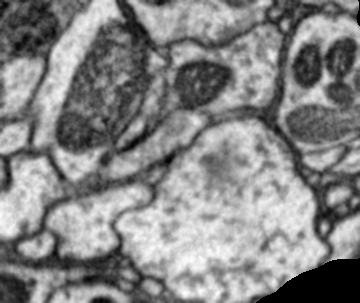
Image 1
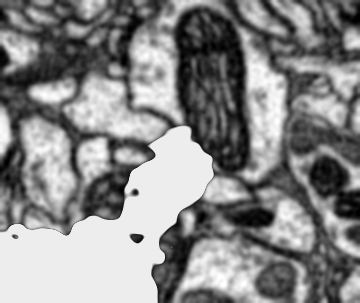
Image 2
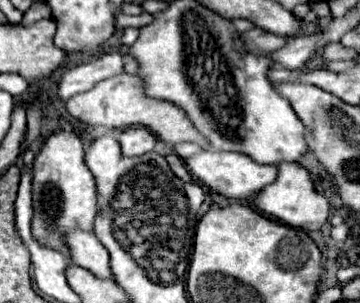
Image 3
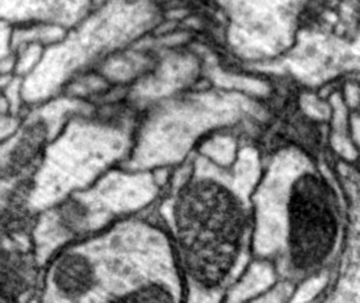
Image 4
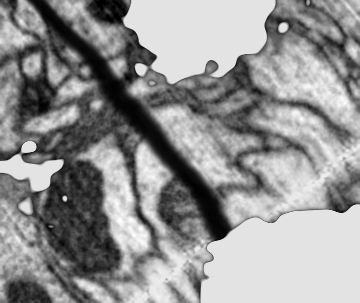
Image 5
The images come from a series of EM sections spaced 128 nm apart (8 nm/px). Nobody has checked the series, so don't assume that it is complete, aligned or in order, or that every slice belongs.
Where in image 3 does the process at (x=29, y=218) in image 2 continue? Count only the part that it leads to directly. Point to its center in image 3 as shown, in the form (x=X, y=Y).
(x=86, y=251)

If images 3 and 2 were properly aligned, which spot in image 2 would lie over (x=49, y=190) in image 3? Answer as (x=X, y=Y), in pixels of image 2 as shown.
(x=43, y=193)

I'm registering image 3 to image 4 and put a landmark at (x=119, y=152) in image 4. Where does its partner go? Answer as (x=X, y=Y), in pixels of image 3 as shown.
(x=240, y=133)

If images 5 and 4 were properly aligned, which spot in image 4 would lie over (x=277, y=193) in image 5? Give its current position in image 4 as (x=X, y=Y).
(x=74, y=178)

